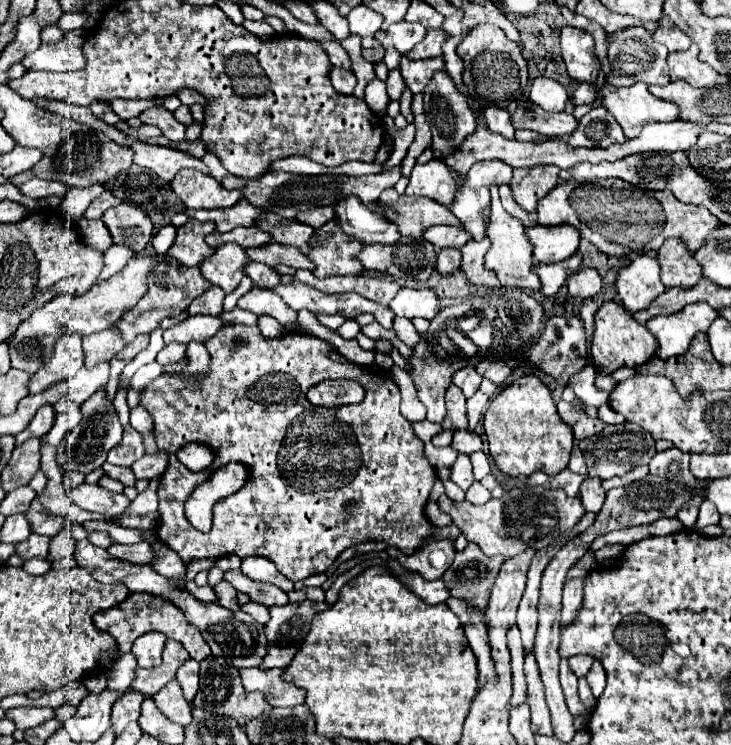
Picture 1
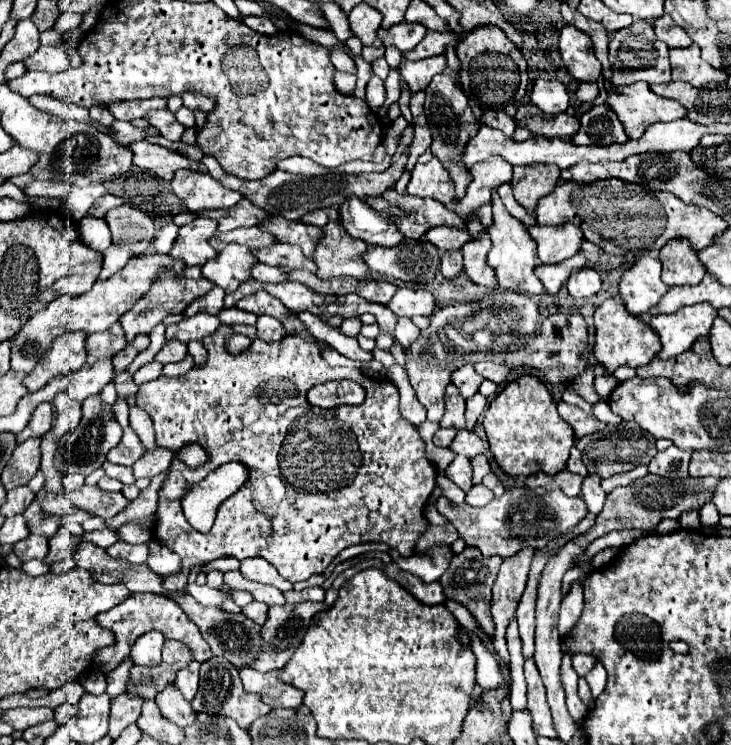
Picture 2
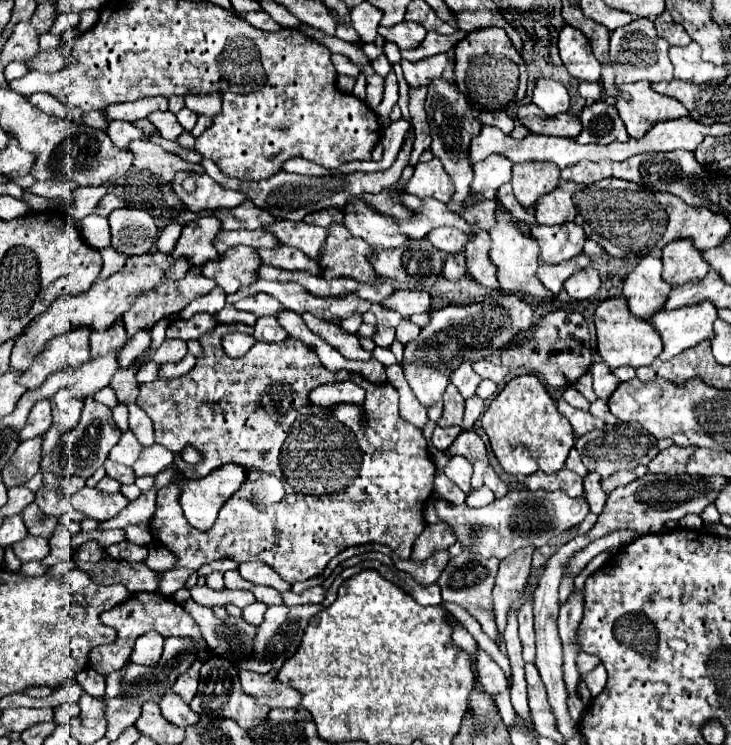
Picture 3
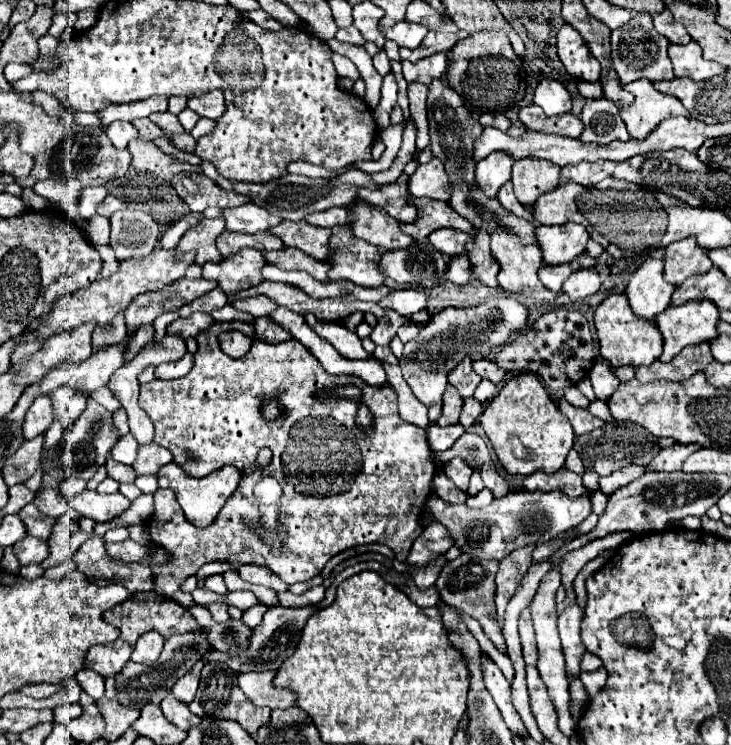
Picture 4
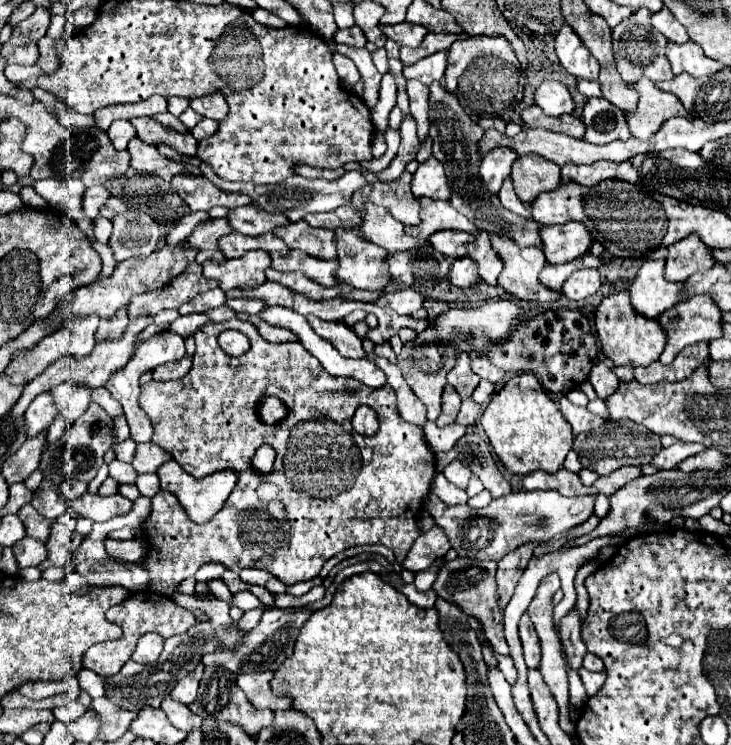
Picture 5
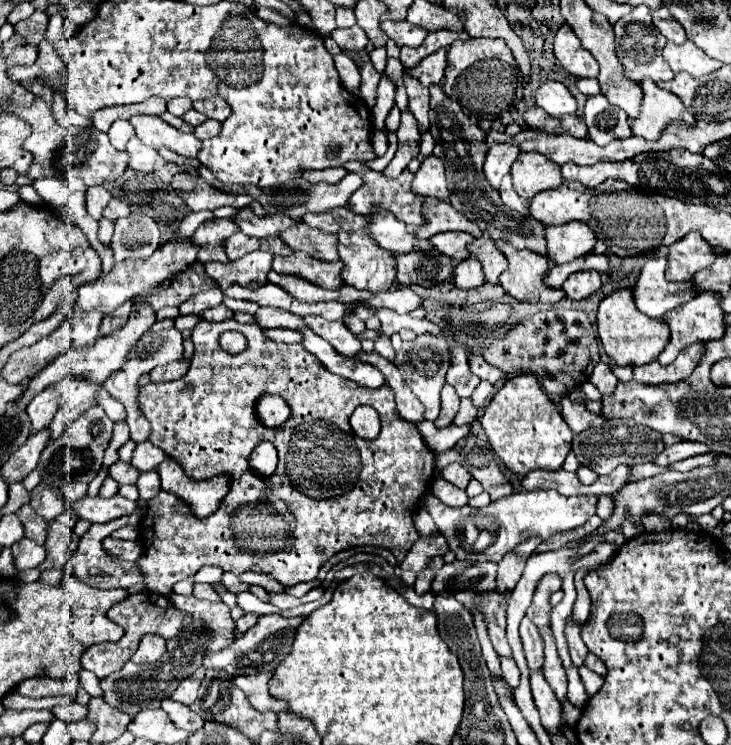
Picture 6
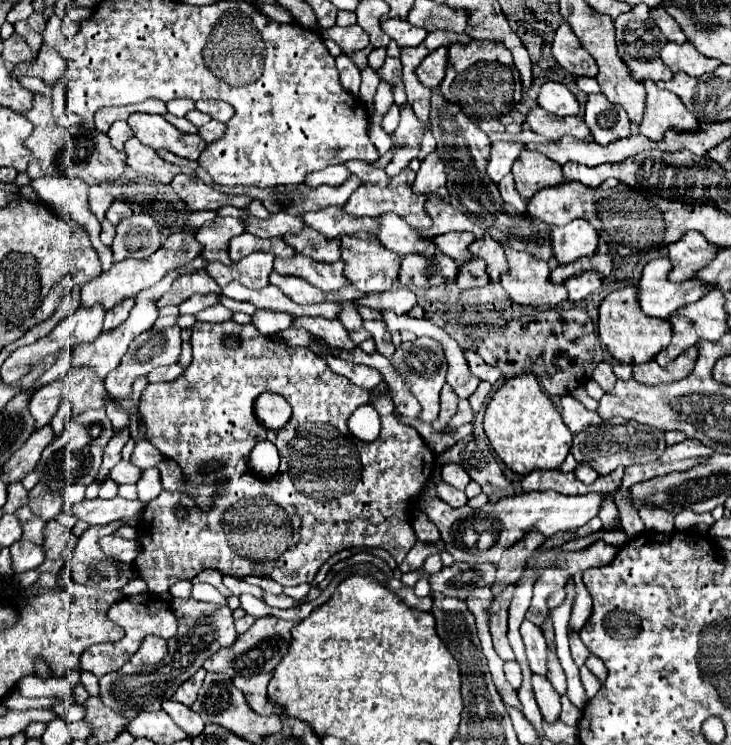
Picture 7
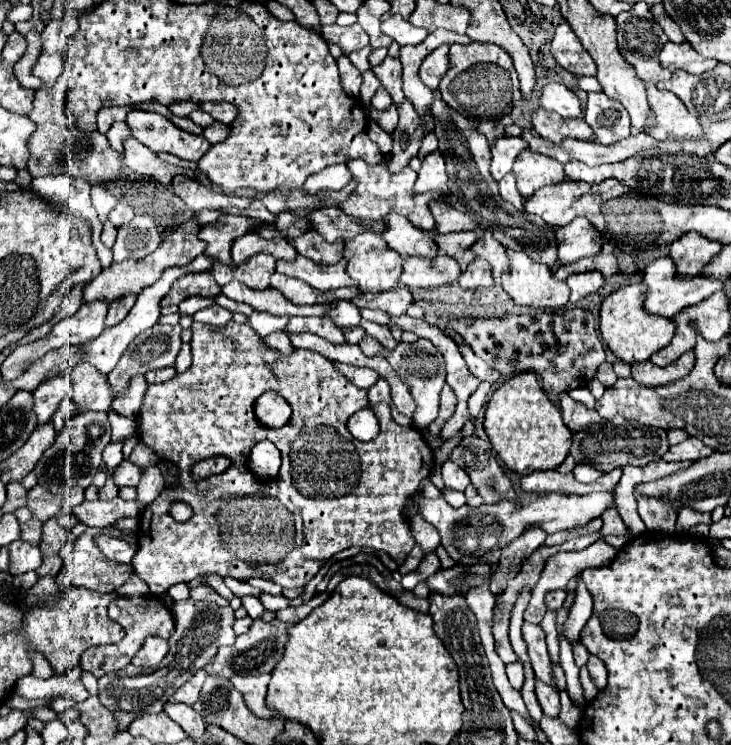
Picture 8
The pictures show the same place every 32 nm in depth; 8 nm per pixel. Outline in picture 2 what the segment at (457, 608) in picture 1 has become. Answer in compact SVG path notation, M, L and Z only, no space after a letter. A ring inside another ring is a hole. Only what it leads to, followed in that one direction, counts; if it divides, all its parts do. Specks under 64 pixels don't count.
M446 600L444 604L446 604L446 608L456 616L456 620L460 622L462 628L466 628L466 630L478 630L476 624L474 624L472 614L468 612L468 608L464 608L460 602L454 602L454 600Z

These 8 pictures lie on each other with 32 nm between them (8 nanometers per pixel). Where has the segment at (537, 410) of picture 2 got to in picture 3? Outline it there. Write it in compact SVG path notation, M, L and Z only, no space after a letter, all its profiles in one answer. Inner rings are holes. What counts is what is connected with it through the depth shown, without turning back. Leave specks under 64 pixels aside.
M534 374L512 378L504 390L490 402L482 416L482 428L490 440L492 452L508 474L534 474L538 470L554 474L564 468L570 448L574 446L574 432L570 422L550 404L550 394Z

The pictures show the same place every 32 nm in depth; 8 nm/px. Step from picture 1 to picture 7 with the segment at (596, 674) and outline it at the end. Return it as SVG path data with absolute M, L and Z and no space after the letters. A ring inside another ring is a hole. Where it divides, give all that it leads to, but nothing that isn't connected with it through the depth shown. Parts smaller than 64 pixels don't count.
M582 668L580 670L580 678L582 678L582 684L584 684L584 690L586 690L586 696L594 696L598 690L600 690L600 680L590 672L590 670L586 670L586 668Z

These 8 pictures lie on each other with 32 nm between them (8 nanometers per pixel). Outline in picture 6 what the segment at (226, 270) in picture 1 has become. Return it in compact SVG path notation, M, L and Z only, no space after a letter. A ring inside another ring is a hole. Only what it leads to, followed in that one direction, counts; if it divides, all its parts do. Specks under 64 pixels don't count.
M254 250L234 262L206 262L204 270L206 276L218 282L222 290L240 284L244 288L258 288L266 284L266 274L272 268L272 252Z

